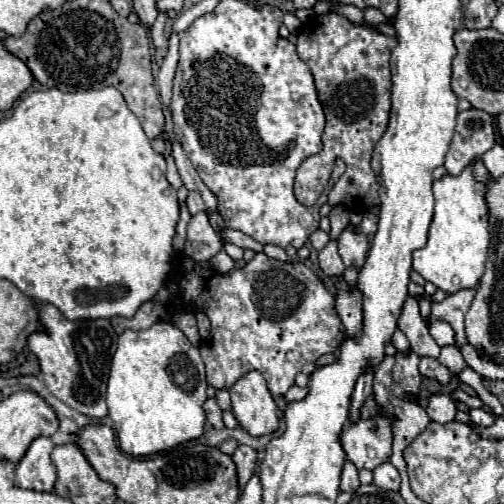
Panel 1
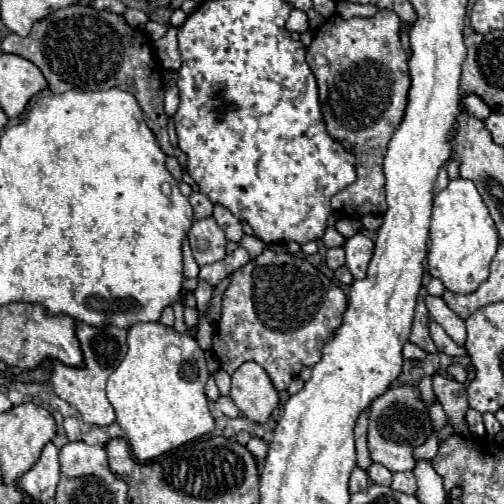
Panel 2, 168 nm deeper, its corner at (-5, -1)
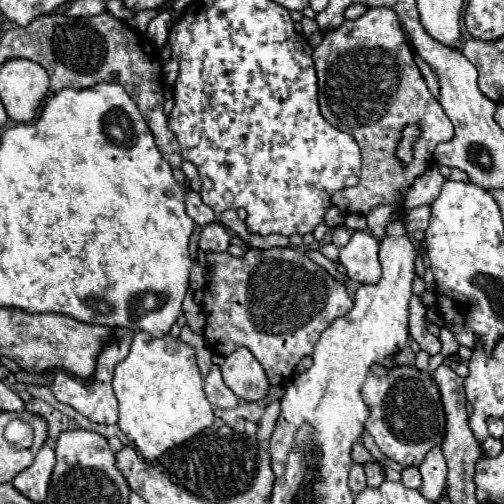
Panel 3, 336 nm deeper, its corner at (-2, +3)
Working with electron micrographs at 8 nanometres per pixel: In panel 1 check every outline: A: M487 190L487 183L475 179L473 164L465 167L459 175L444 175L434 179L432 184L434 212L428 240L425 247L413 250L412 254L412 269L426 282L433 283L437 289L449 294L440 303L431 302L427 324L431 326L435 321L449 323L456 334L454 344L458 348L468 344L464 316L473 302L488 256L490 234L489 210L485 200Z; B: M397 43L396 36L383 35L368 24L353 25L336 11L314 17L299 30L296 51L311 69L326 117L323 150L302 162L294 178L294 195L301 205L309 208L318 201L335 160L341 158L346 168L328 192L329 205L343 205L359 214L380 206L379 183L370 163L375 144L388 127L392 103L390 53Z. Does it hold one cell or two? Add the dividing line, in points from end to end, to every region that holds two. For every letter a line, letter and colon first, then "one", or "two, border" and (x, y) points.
A: two, border (476, 288), (461, 288), (449, 294)
B: one

